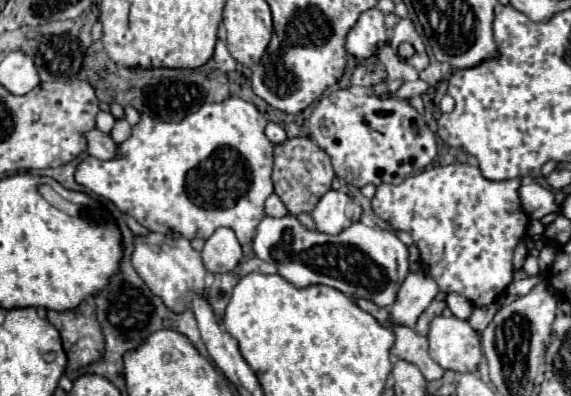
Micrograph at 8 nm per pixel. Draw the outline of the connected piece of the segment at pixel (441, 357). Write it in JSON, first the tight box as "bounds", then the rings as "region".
{"bounds":[429,316,481,372],"region":[[[437,316],[429,328],[429,354],[445,370],[475,372],[481,362],[481,340],[469,322]]]}

